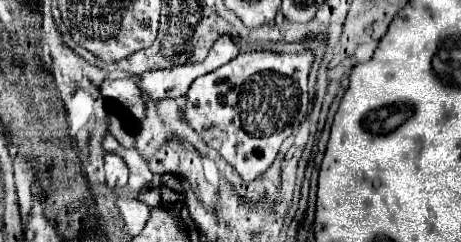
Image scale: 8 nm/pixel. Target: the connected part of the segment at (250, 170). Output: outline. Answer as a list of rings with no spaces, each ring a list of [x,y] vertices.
[[[246,51],[240,53],[228,65],[198,77],[188,93],[186,93],[186,107],[180,109],[180,119],[186,121],[206,145],[216,149],[236,171],[238,175],[250,183],[266,173],[272,167],[280,145],[286,137],[294,135],[296,127],[300,125],[302,117],[308,111],[310,97],[308,97],[308,73],[314,63],[312,51],[302,53],[274,53],[274,51]]]

